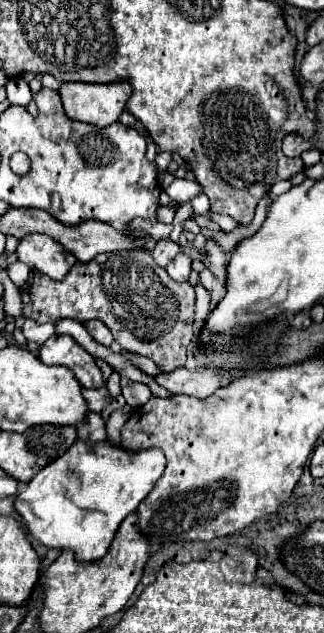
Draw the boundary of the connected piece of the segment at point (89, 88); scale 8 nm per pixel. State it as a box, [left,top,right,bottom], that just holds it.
[61,82,131,126]

